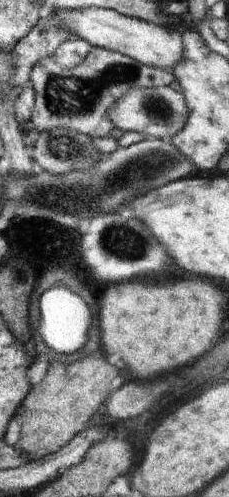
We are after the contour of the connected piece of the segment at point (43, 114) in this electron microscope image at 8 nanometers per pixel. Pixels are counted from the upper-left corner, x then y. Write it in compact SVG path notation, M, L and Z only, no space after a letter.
M92 47L85 60L73 68L62 67L53 56L45 57L33 65L30 72L30 81L34 90L34 105L29 126L24 132L35 134L43 133L44 130L67 129L74 130L87 136L95 133L99 136L111 136L110 132L115 127L106 114L115 101L125 97L129 89L133 87L160 87L171 84L176 79L171 69L162 69L156 66L141 64L130 56L101 47Z

